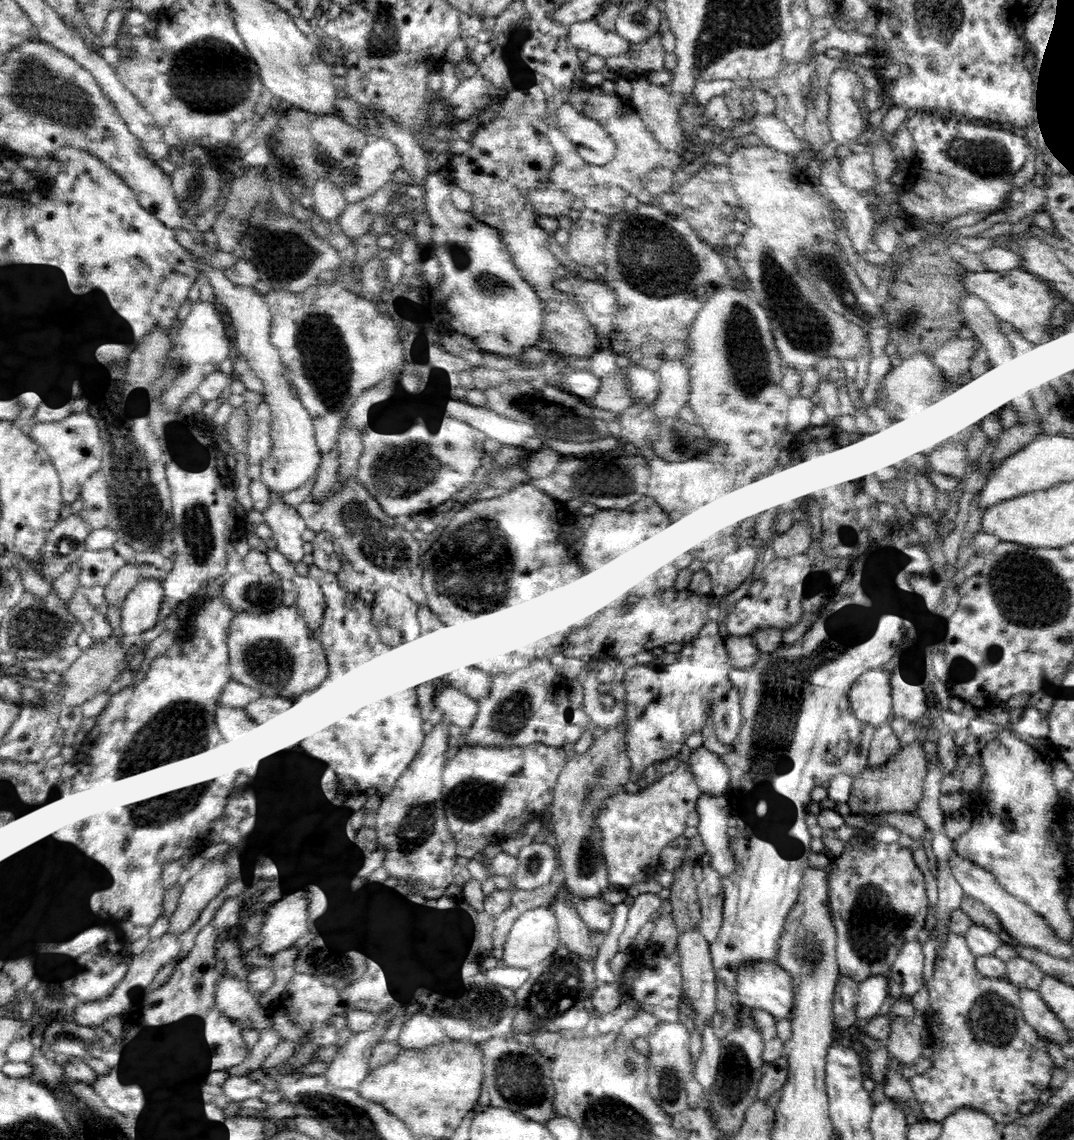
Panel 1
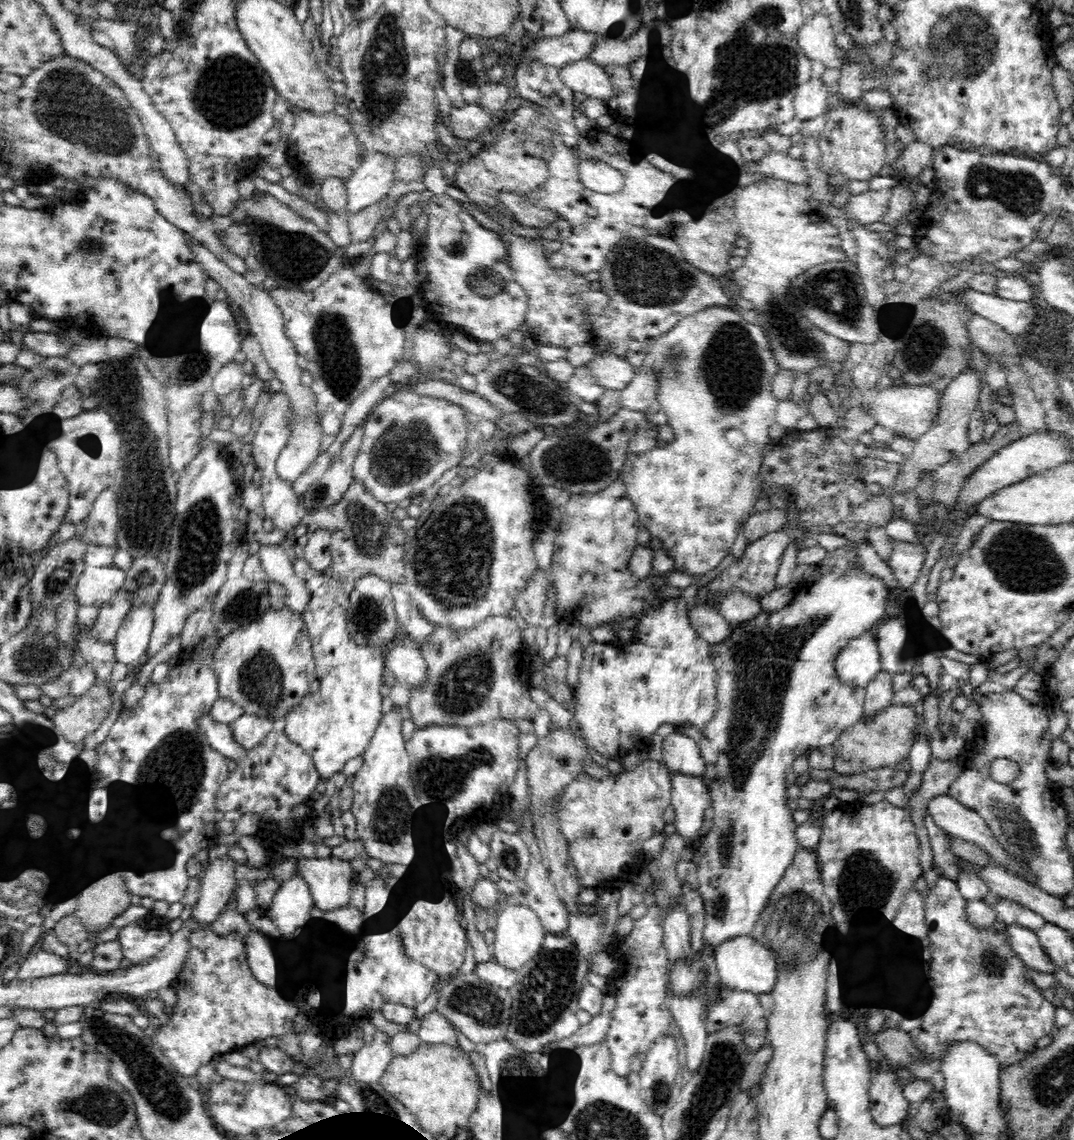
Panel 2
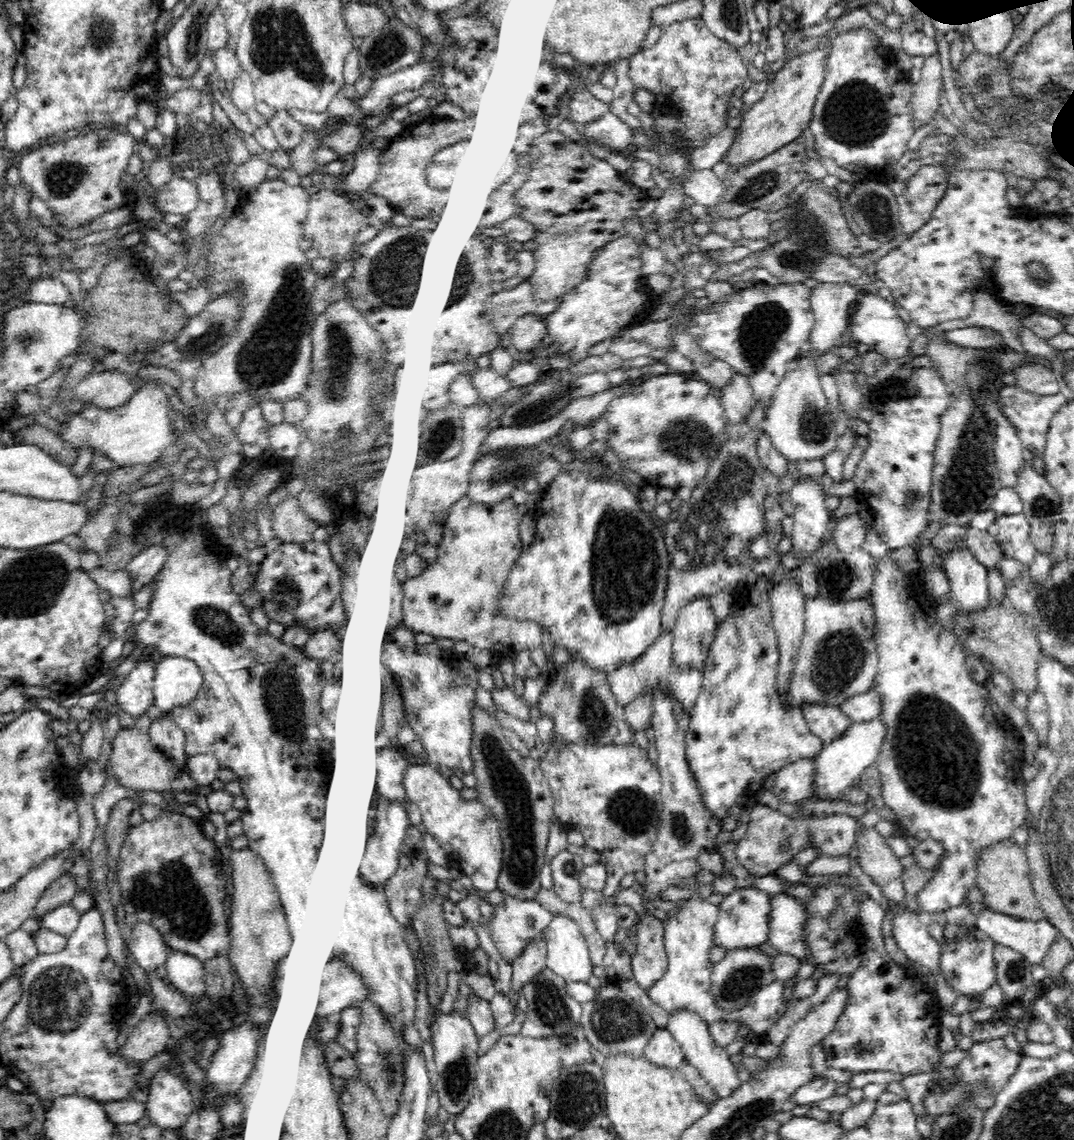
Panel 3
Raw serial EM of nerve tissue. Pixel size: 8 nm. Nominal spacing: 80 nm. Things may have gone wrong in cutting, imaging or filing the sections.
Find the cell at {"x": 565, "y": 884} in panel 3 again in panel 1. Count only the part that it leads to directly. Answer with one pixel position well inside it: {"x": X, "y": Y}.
{"x": 536, "y": 863}

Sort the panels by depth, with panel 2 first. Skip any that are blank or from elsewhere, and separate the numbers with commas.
2, 1, 3

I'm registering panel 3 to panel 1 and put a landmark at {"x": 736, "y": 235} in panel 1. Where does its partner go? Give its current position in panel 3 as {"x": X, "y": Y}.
{"x": 319, "y": 258}

